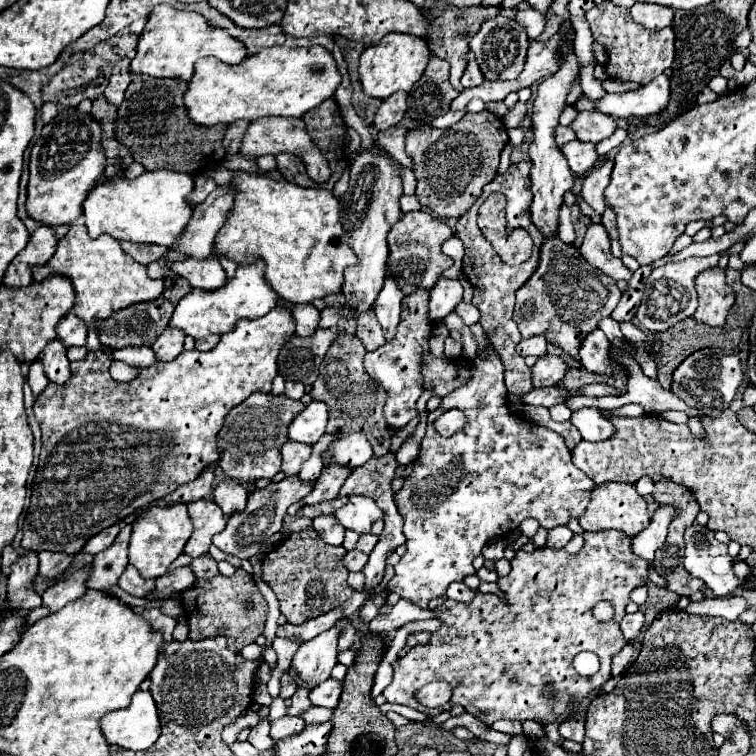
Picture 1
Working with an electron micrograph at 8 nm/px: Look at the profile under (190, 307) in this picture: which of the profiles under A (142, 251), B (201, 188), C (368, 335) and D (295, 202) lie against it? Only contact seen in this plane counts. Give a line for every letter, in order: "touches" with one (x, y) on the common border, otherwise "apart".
A: apart
B: apart
C: apart
D: touches (263, 273)

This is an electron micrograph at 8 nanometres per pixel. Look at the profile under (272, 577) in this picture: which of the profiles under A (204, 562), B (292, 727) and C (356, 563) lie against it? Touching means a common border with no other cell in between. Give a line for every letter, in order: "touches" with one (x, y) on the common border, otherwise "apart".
A: apart
B: apart
C: touches (344, 563)

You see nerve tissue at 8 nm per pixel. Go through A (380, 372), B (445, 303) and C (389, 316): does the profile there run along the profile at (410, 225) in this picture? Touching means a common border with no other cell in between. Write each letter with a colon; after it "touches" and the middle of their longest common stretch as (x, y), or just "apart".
A: touches (417, 288)
B: touches (435, 282)
C: touches (396, 283)

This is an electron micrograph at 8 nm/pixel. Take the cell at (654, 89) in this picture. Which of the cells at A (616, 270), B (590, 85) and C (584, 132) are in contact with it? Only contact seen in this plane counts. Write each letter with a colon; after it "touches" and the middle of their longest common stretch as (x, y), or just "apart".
A: apart
B: touches (591, 98)
C: touches (601, 111)

